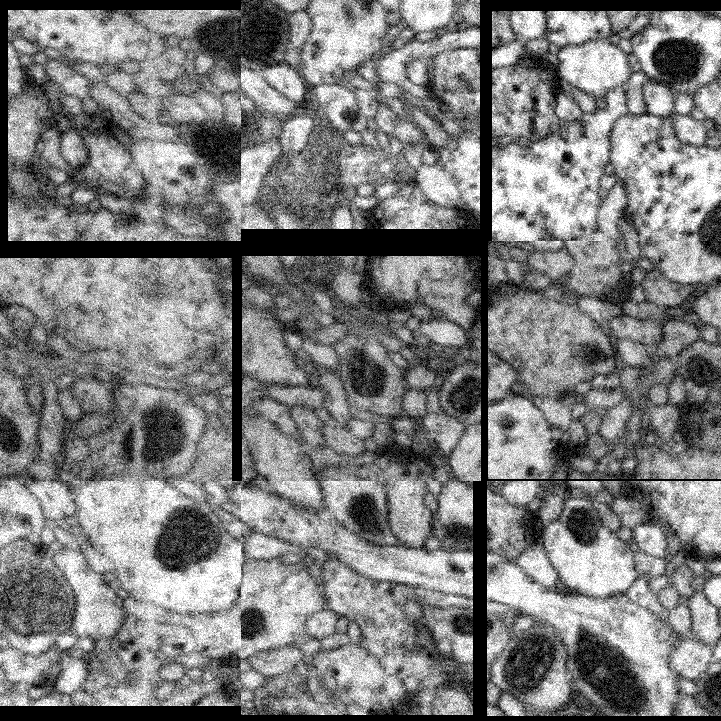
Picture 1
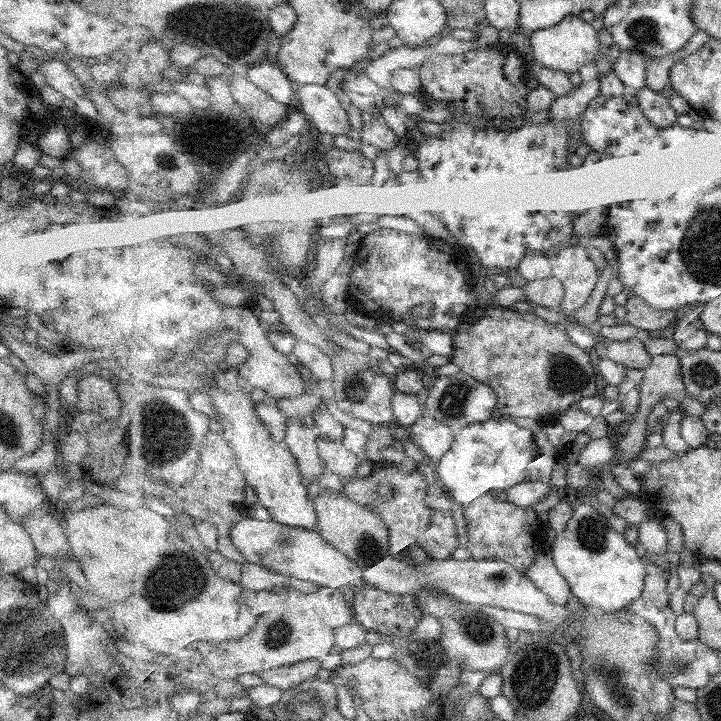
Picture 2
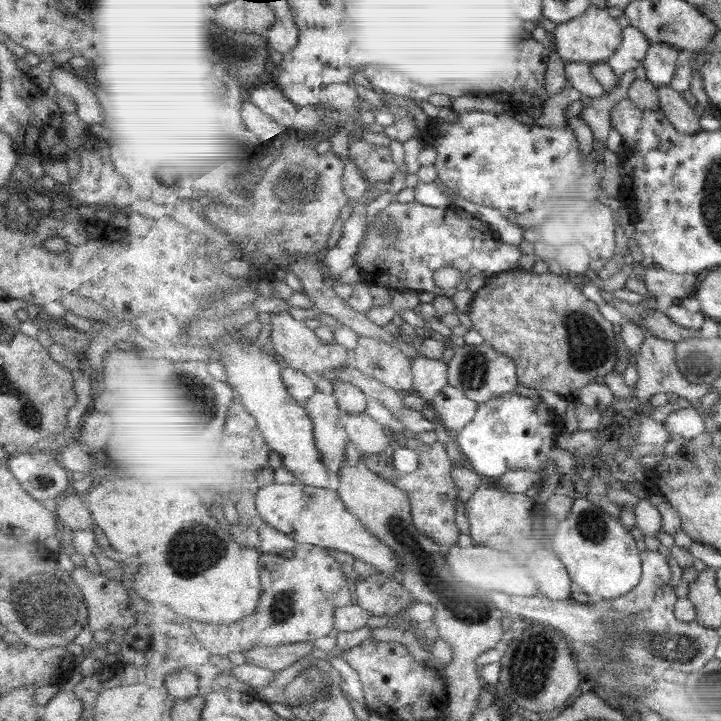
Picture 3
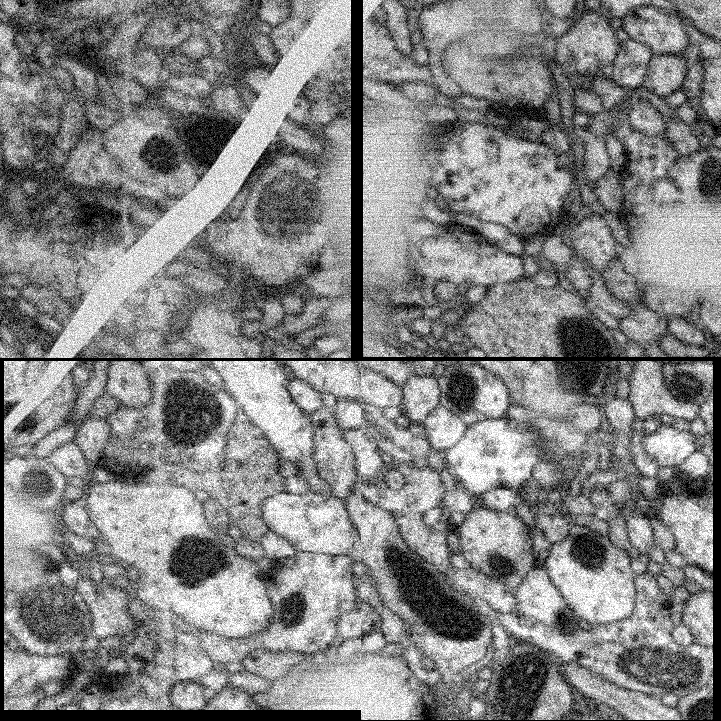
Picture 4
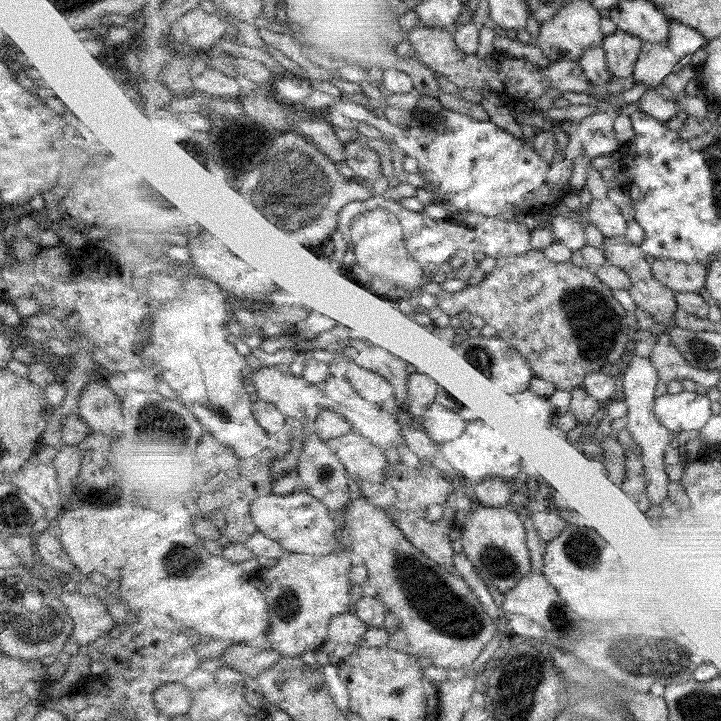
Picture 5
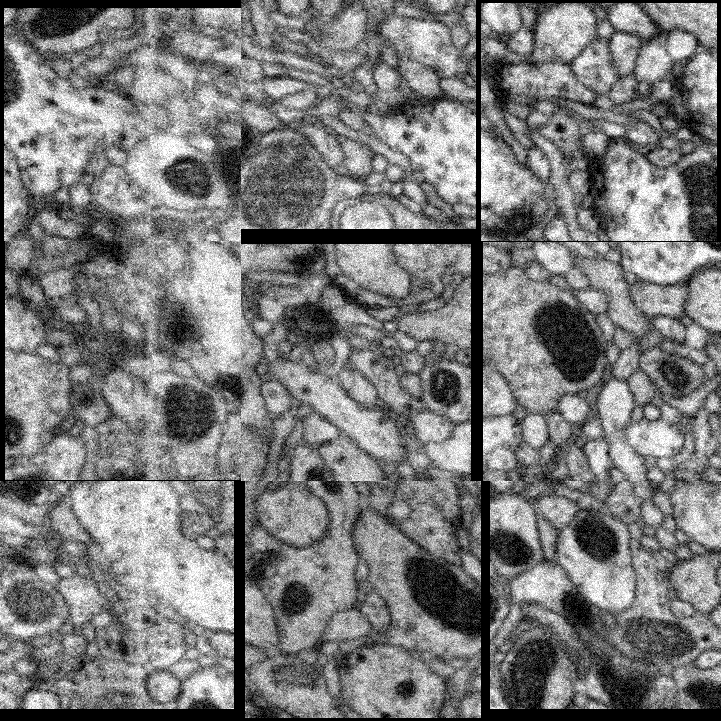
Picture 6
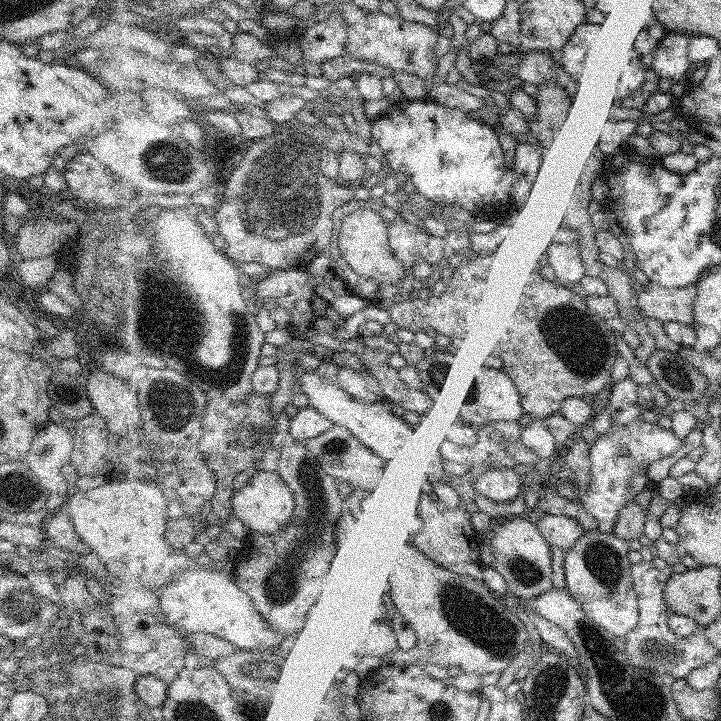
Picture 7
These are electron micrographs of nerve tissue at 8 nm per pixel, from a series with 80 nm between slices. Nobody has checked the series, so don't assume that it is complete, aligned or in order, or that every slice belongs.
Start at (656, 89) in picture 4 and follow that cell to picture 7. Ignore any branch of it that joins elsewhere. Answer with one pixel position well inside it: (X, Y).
(672, 59)

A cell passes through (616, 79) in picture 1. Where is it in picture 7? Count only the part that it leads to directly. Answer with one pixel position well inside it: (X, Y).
(550, 20)

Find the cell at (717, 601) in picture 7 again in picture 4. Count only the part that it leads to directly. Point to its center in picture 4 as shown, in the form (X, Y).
(700, 614)

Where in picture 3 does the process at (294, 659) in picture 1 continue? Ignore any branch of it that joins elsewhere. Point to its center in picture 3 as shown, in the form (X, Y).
(277, 659)

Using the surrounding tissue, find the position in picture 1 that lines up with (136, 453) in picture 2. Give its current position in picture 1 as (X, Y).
(138, 456)

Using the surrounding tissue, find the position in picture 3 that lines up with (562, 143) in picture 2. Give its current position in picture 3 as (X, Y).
(589, 141)

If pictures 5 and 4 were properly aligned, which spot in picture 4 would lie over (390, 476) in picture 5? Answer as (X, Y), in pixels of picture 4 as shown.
(391, 483)

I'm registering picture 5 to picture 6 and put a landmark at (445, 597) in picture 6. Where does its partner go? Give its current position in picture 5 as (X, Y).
(441, 604)

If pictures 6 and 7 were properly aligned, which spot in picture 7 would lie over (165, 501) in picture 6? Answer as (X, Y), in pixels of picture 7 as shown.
(155, 506)

